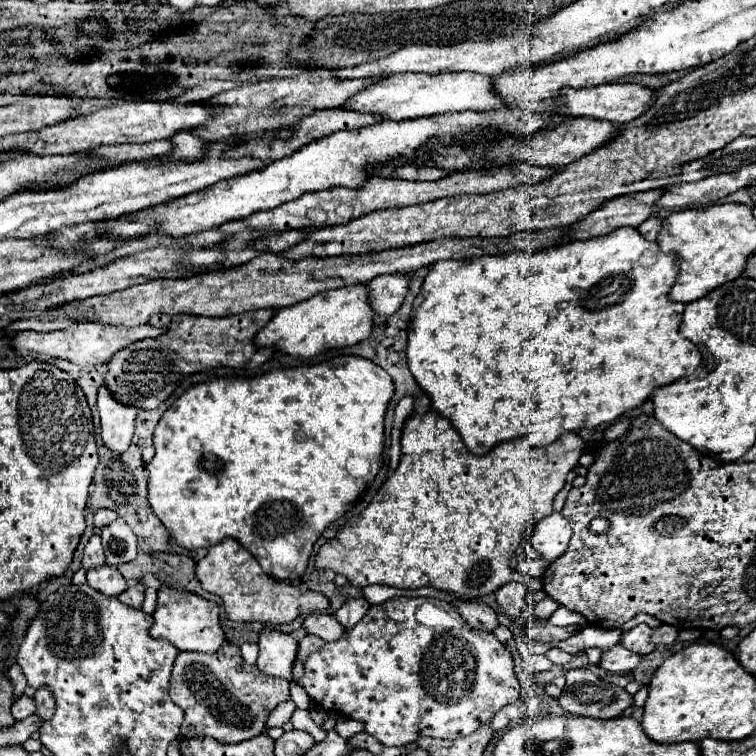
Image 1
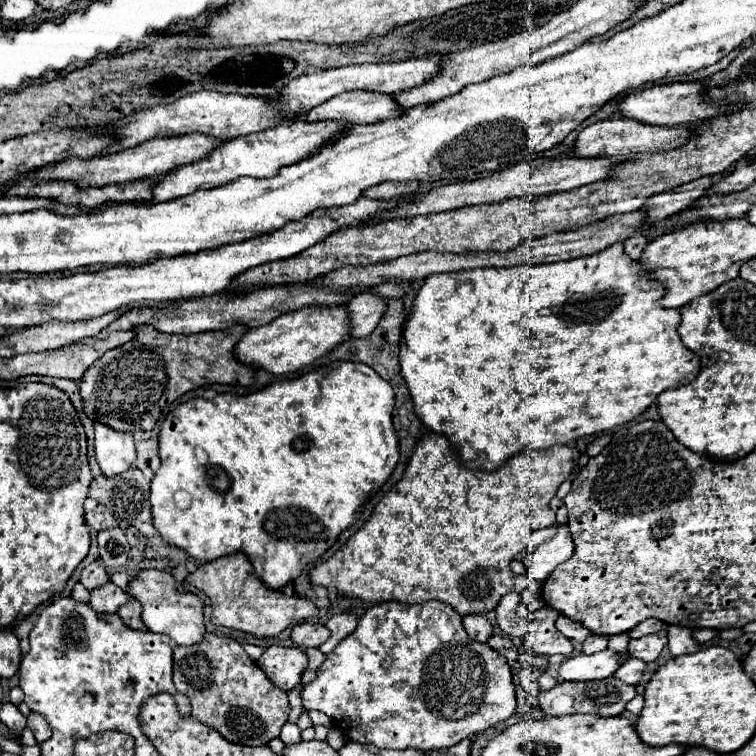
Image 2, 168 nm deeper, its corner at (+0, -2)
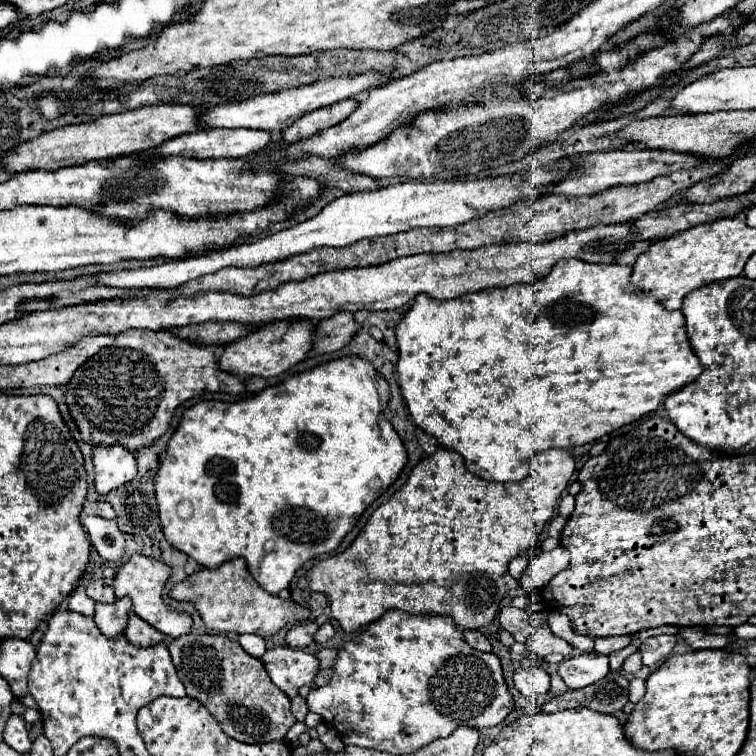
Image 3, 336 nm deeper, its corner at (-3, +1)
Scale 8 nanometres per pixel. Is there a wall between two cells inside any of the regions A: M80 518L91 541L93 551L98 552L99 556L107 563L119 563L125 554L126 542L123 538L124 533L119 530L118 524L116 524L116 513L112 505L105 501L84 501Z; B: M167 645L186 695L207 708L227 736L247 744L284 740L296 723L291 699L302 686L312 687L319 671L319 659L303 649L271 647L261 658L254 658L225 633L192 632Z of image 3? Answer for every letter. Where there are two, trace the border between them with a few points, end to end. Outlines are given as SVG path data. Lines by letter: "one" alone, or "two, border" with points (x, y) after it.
A: two, border (82, 513), (99, 515), (115, 521)
B: two, border (260, 658), (260, 662), (268, 677), (290, 699)

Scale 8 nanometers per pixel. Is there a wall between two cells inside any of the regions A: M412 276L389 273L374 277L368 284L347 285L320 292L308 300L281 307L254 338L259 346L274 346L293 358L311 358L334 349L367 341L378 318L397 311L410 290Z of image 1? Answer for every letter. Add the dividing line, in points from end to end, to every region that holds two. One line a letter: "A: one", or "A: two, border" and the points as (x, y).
A: two, border (367, 284), (368, 303), (378, 317)

